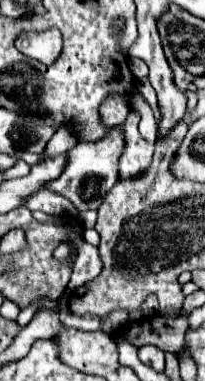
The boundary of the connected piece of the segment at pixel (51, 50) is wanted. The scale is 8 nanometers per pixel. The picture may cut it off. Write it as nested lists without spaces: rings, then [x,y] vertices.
[[[54,27],[46,29],[46,31],[40,31],[40,33],[28,31],[28,33],[20,33],[18,35],[18,43],[16,45],[18,45],[18,51],[26,51],[28,57],[32,57],[36,61],[42,61],[44,65],[54,65],[58,61],[60,53],[62,53],[62,35]]]

